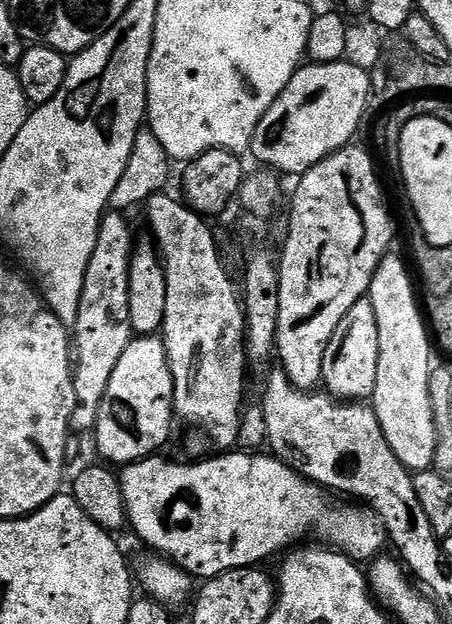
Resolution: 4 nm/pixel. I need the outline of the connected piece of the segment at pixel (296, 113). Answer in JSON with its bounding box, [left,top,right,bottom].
[250,60,372,175]

